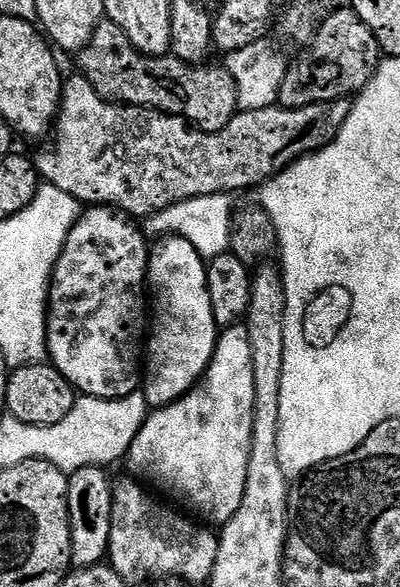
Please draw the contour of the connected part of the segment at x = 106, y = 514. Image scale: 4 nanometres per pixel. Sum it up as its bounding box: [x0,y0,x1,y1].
[68,467,116,570]

